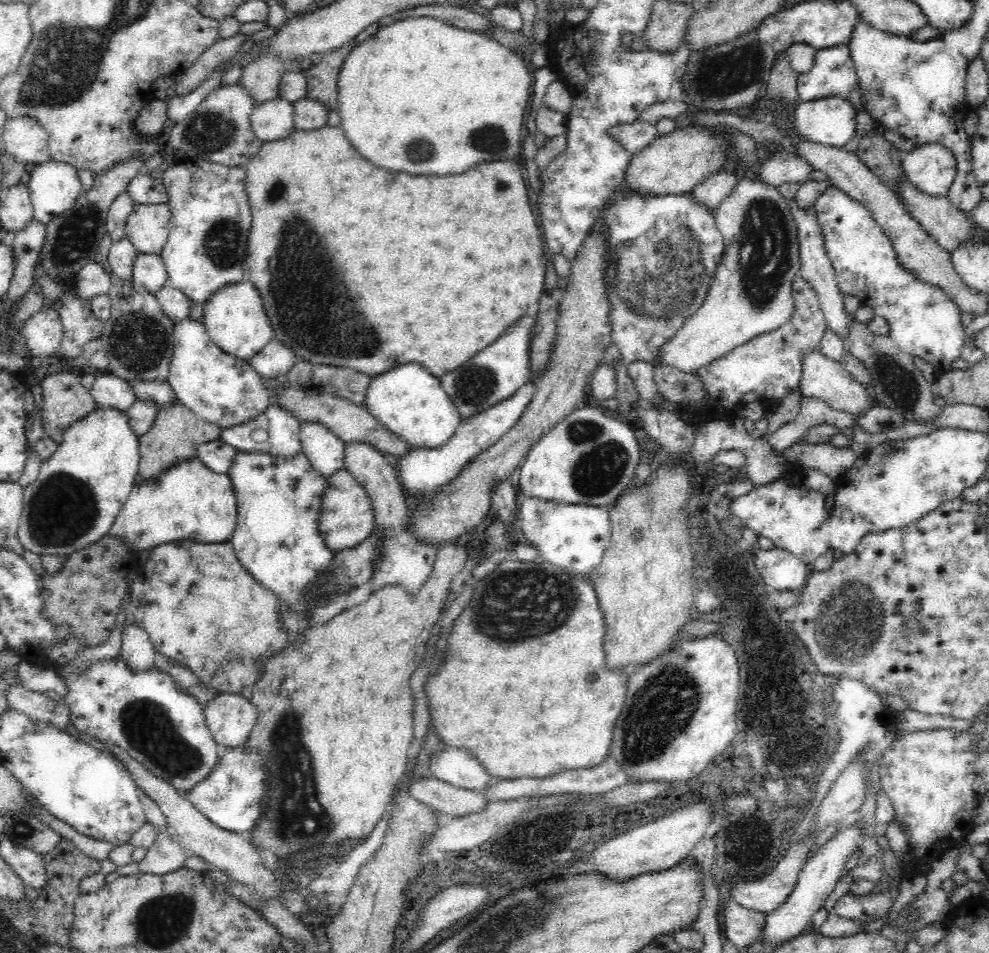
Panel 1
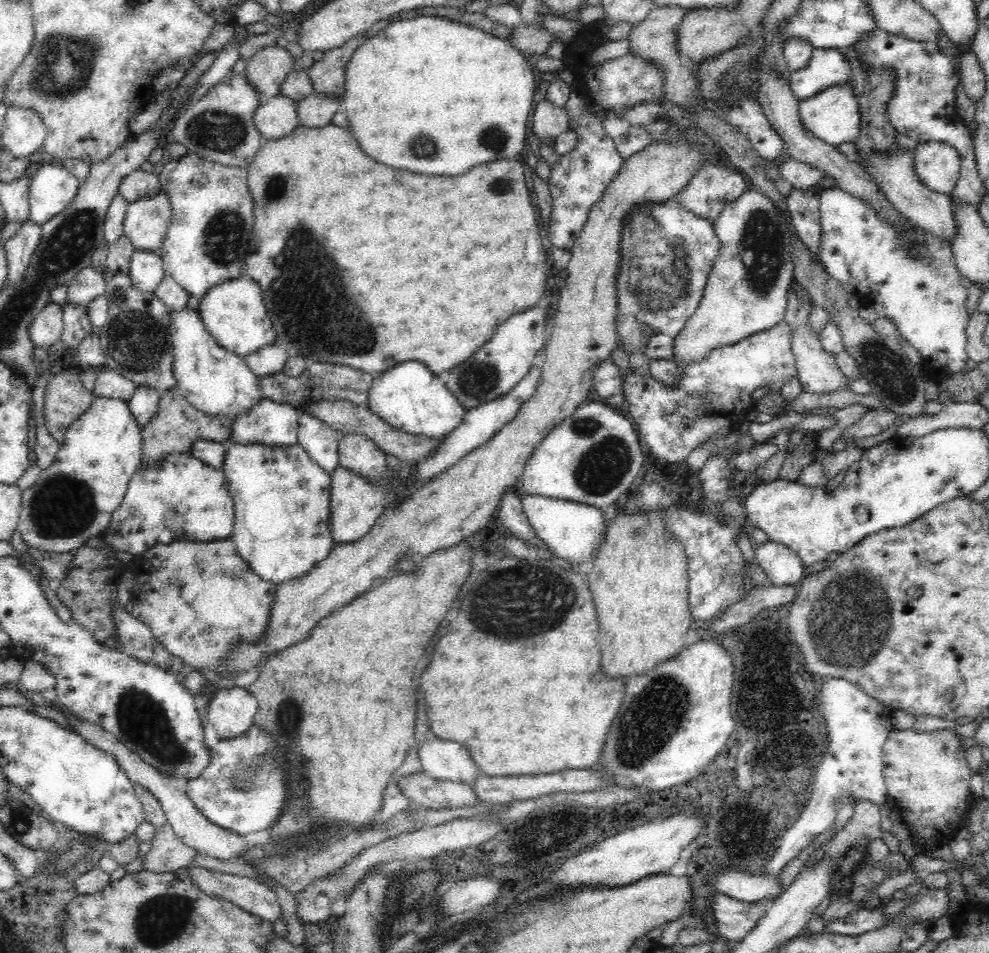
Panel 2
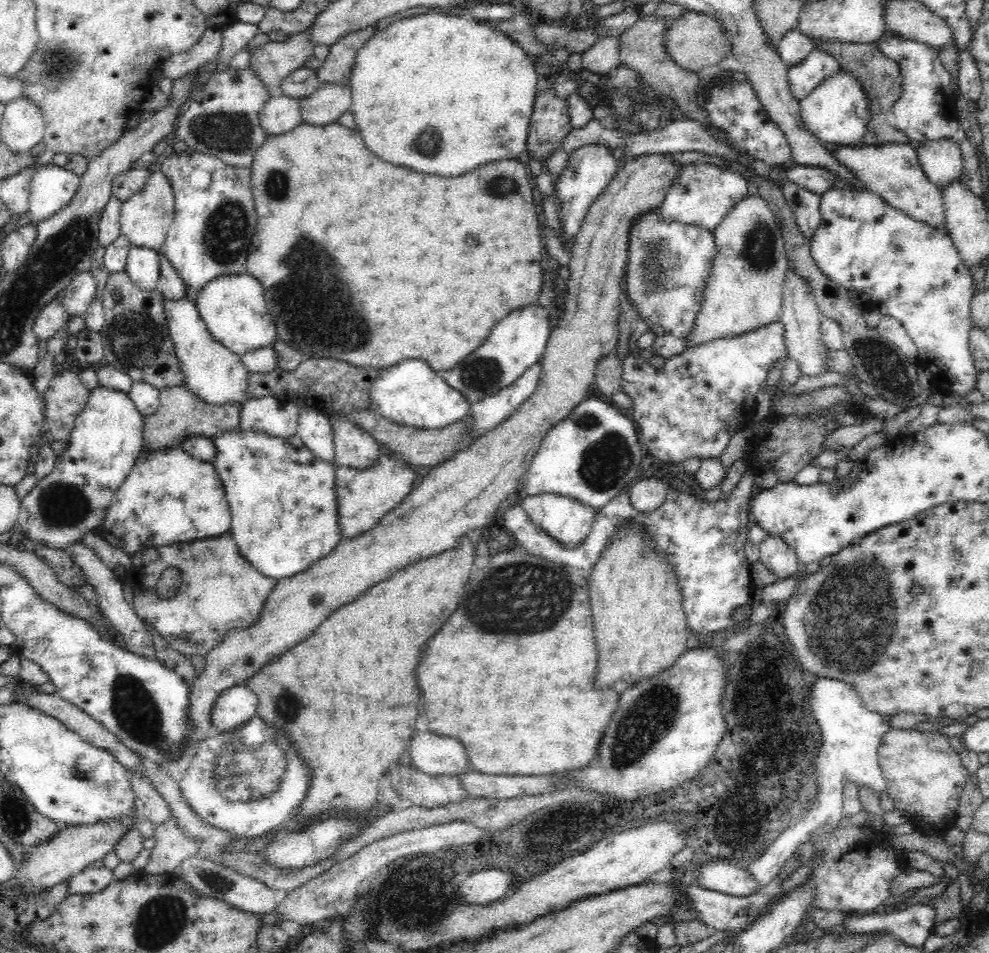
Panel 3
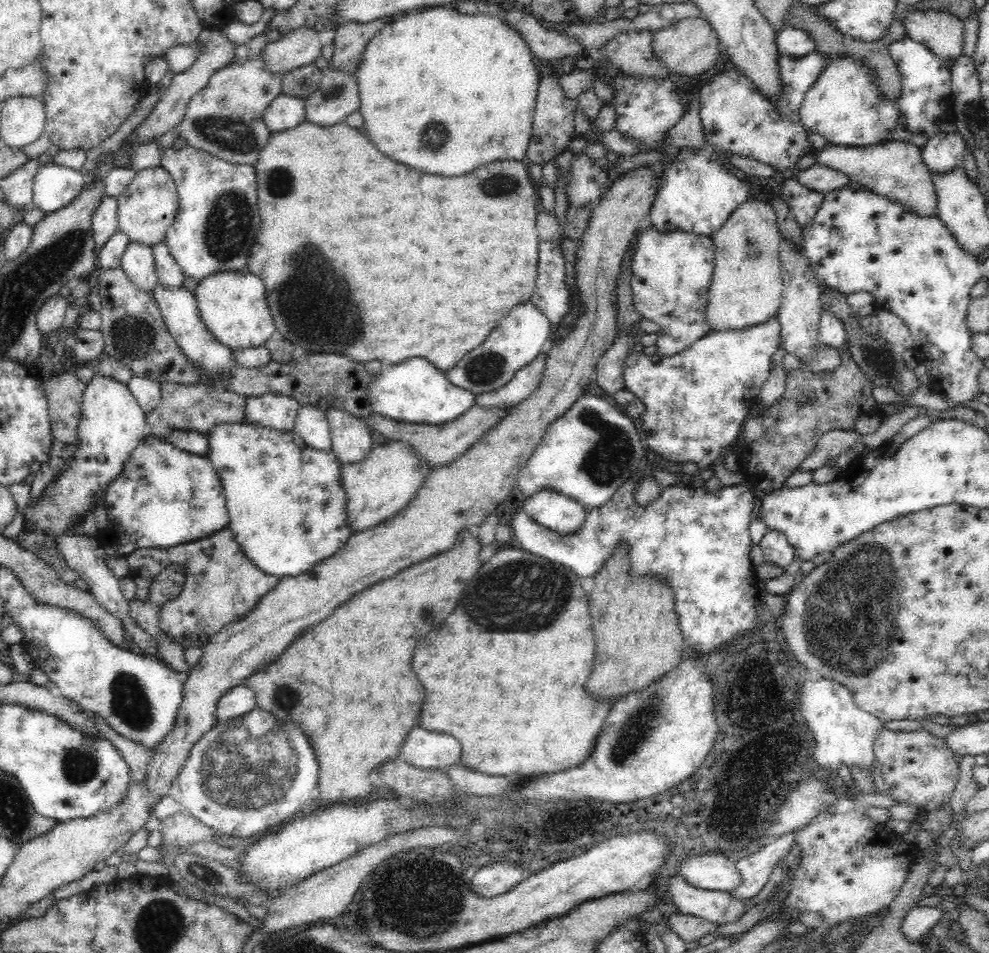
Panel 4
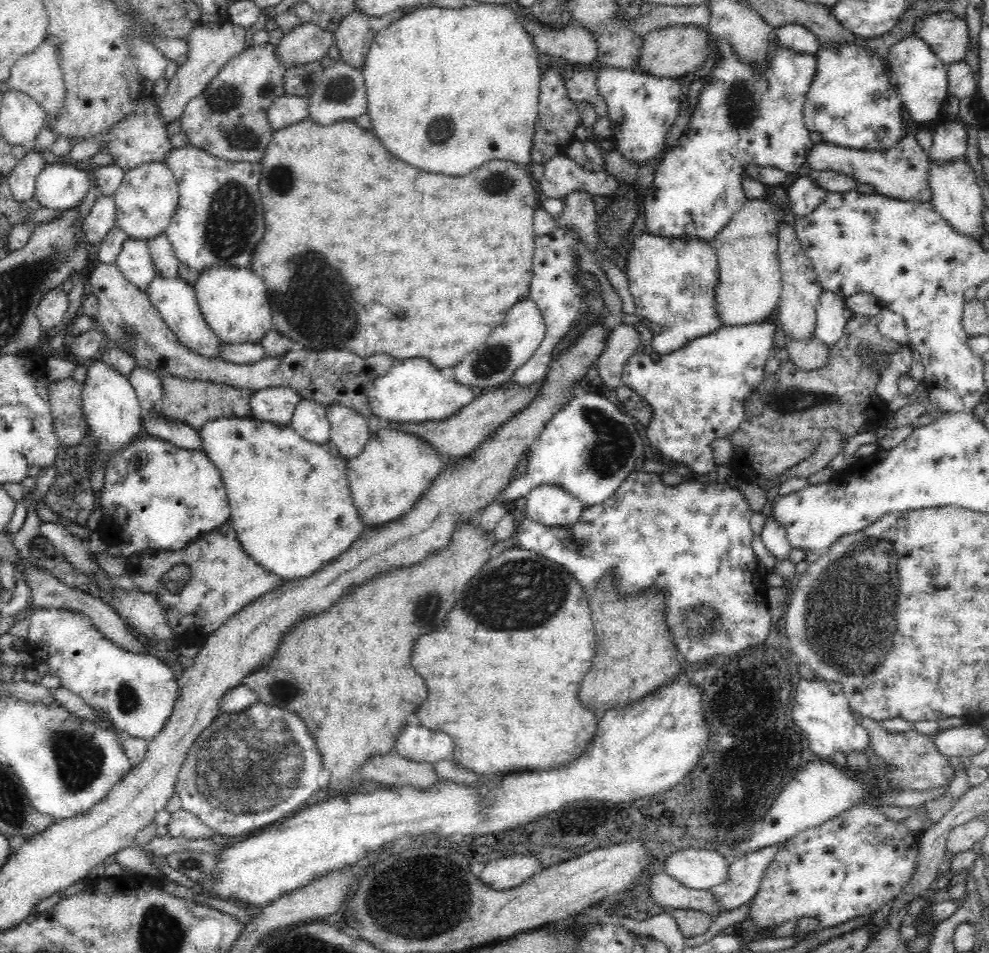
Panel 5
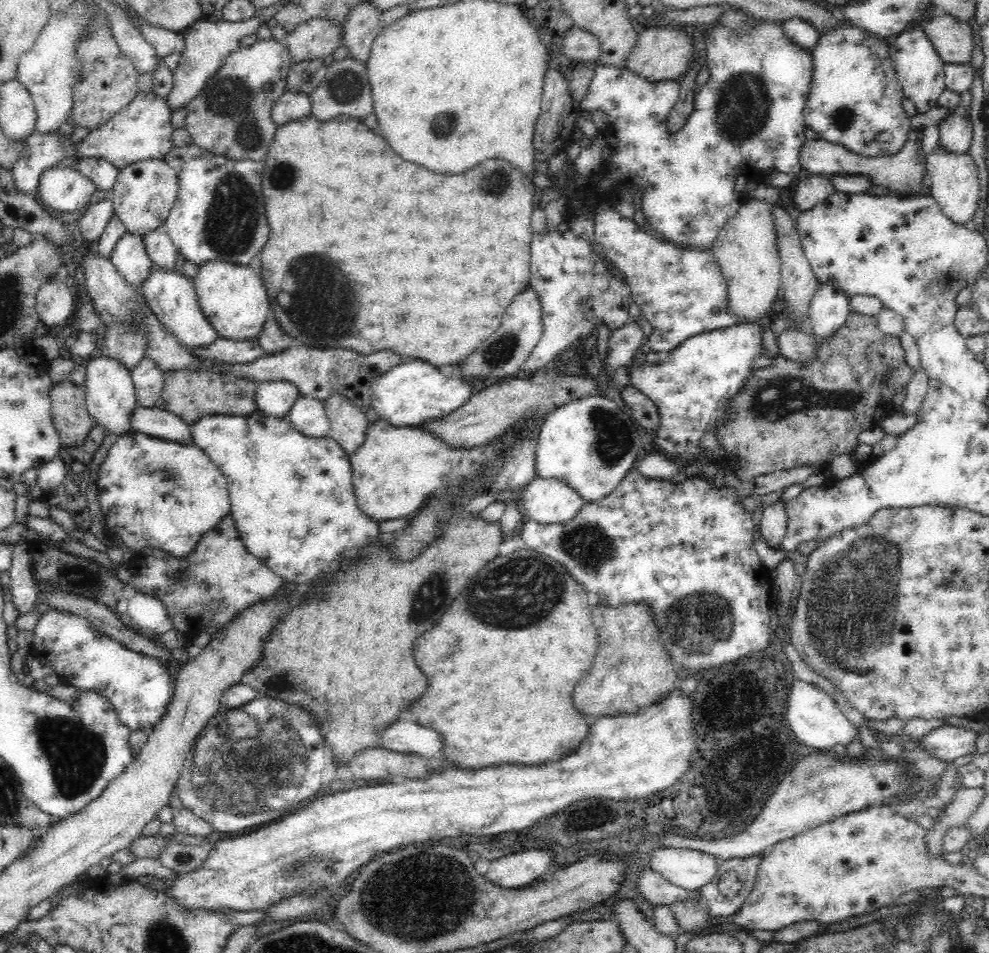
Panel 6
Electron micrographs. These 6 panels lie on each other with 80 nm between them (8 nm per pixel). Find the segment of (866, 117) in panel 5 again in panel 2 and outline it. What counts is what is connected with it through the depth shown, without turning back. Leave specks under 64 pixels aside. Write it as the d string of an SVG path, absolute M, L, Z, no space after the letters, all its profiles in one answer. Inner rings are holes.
M836 85L823 90L822 93L816 94L813 98L801 99L799 117L806 131L836 148L844 143L855 143L859 138L861 115L858 99L854 96L851 85L843 87Z

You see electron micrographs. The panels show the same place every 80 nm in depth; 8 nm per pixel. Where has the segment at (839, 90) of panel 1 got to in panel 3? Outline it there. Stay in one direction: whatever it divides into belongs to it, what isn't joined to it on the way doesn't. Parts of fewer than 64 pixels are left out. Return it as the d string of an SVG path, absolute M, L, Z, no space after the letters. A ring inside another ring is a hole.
M814 48L798 65L788 69L788 78L792 95L799 102L821 85L830 75L841 71L840 63L827 52Z

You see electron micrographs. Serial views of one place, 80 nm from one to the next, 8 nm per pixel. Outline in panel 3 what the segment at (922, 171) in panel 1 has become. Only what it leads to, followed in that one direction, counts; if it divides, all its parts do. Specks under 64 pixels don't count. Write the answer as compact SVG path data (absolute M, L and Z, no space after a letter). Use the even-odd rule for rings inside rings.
M950 140L926 142L916 152L924 175L938 190L943 191L952 181L959 181L961 178L961 152Z

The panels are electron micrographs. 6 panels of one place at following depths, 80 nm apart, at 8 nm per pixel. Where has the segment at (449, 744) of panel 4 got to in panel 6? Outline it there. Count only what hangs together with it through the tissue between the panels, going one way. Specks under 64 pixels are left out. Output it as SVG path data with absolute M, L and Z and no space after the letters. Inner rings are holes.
M398 720L379 734L381 746L397 753L416 754L424 759L442 757L442 736L432 728Z

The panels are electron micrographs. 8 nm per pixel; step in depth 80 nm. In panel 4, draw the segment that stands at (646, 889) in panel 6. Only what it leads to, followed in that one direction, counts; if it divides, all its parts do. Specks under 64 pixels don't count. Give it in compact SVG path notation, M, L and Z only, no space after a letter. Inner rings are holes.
M678 874L672 875L667 883L668 894L682 914L700 917L716 926L740 920L749 909L746 902L751 898L736 898L719 890L702 890Z

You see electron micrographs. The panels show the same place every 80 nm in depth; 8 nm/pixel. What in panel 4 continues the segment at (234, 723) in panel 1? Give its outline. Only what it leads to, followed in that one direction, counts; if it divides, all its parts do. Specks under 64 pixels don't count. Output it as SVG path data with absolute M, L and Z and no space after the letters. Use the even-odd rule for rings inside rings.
M245 684L227 690L216 705L218 725L226 725L236 718L244 718L257 708L254 691Z

